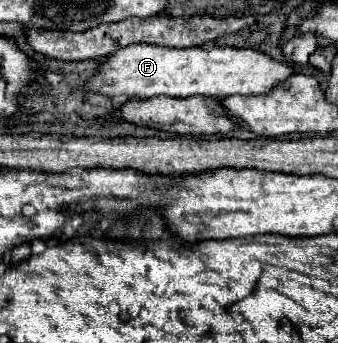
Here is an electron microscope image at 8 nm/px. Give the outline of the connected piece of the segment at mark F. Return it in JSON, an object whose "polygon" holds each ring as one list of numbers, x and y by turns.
{"polygon":[[136,43,128,45,102,65,100,75,88,83,86,89,98,91,110,97,136,97,148,99,154,95,168,97,192,97,206,95,224,99,230,95,260,95,268,93,278,83,286,81,294,69,276,61,266,53,254,49,234,49,234,47,188,47,188,49,172,49,164,45]]}

